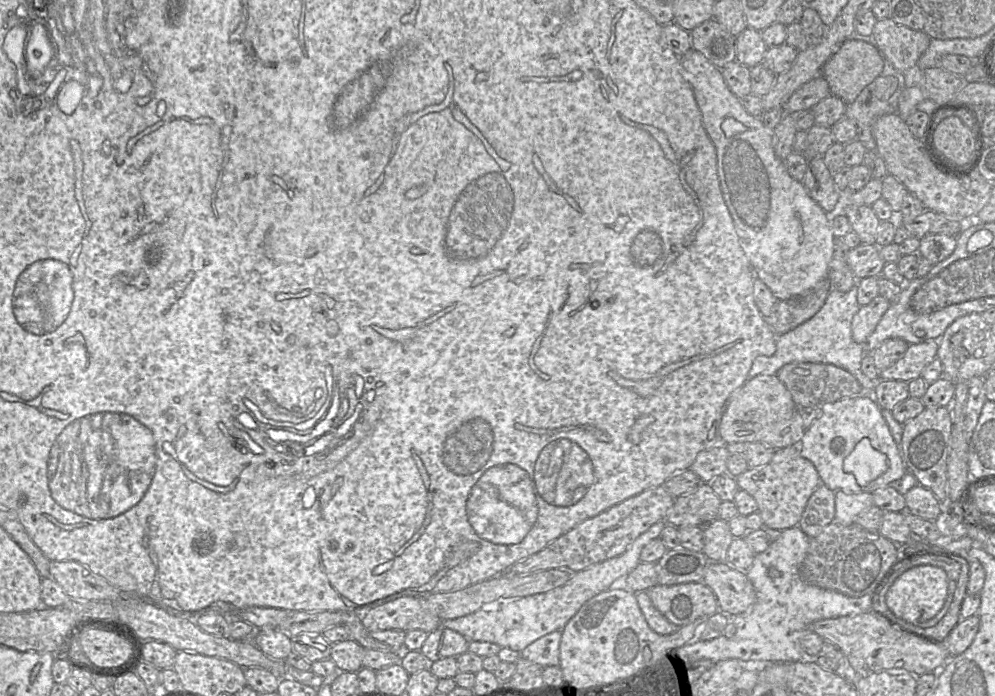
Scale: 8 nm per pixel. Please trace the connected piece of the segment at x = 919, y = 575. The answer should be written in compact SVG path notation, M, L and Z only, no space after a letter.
M919 565L899 576L886 593L886 604L891 612L906 622L917 625L933 618L943 607L948 593L946 572L939 567Z

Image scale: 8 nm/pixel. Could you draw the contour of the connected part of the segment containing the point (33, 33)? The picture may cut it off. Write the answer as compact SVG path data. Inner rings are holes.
M32 22L25 48L27 70L33 76L41 75L49 63L54 47L47 28L39 22Z

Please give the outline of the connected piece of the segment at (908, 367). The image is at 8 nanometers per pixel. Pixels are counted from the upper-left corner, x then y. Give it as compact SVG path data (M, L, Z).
M939 340L910 344L901 359L879 372L879 379L909 382L921 377L923 369L937 357L938 348Z

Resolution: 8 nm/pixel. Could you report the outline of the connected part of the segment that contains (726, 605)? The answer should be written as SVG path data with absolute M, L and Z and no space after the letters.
M709 562L703 583L714 593L723 614L742 614L756 601L755 589L747 575L726 562Z

